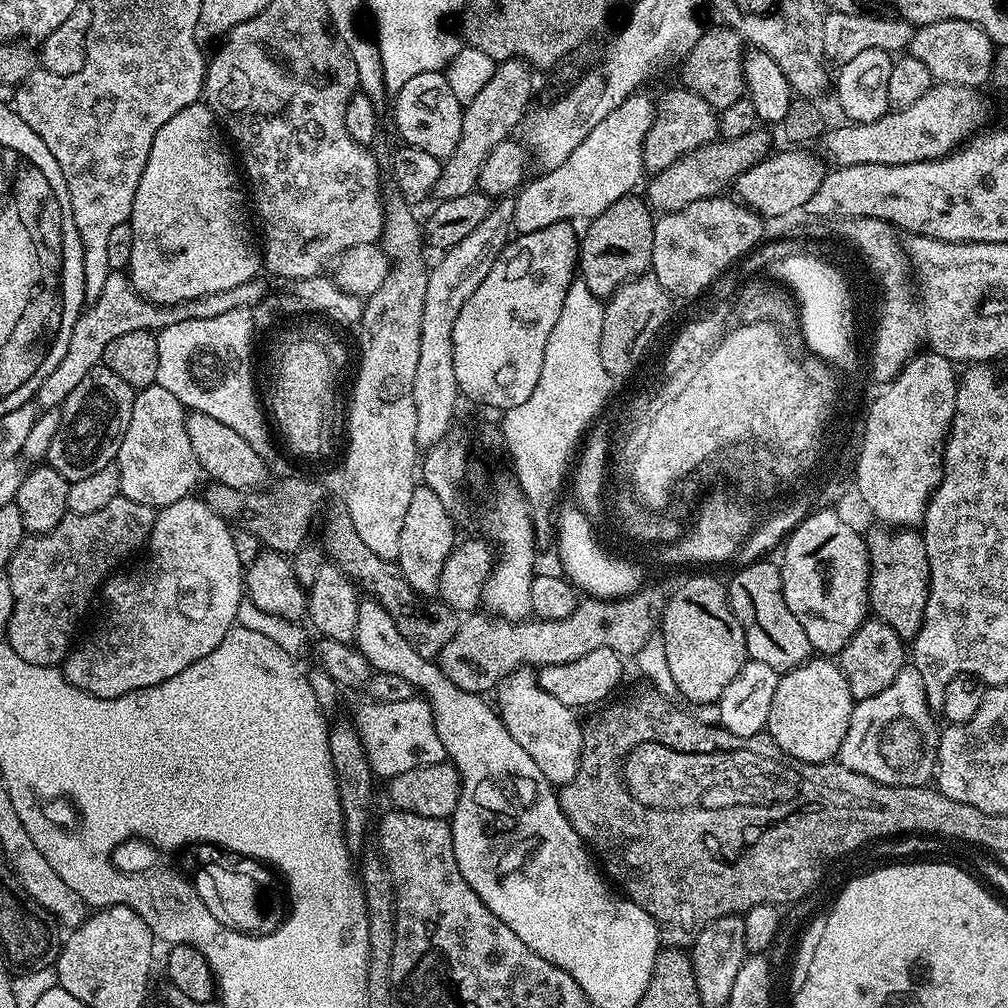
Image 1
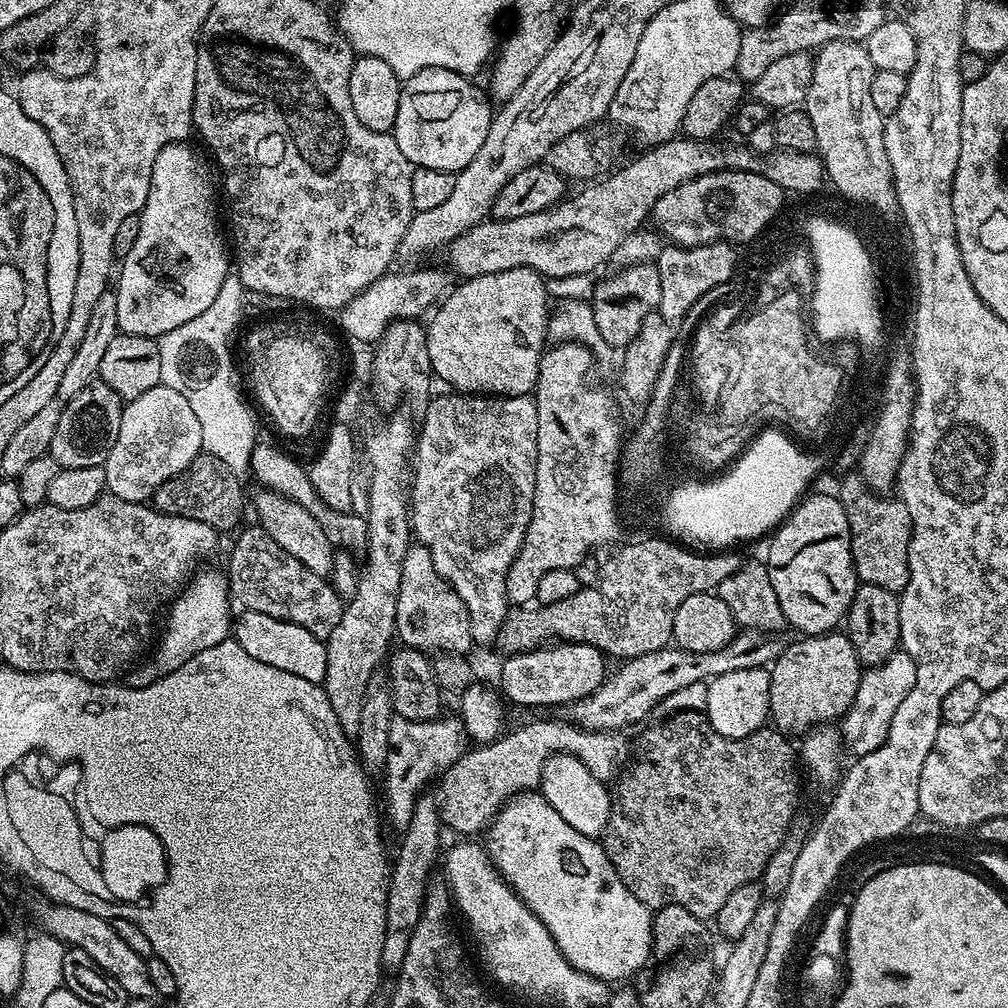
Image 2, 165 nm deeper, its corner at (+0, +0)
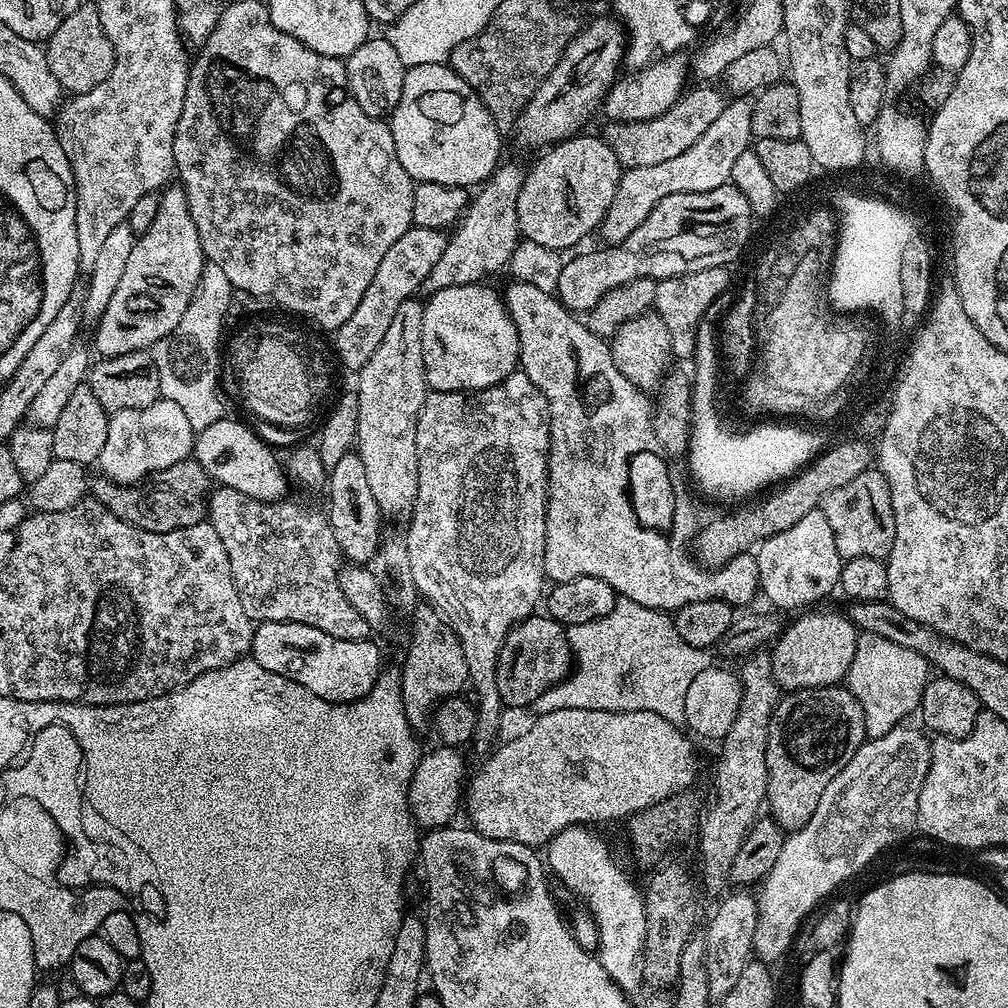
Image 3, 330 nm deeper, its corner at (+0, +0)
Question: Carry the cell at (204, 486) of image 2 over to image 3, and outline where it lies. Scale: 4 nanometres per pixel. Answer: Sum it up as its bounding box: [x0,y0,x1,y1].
[90,458,210,532]

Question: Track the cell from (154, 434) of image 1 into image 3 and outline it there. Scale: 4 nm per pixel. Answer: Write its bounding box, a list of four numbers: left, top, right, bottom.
[98,398,194,484]

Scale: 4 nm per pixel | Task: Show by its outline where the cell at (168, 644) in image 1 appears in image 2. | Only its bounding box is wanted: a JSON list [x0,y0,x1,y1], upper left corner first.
[126,568,234,690]

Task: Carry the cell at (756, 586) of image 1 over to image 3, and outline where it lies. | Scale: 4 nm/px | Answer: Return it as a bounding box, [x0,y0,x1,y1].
[502,279,760,614]

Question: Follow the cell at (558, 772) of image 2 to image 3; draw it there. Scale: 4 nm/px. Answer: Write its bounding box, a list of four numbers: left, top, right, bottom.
[546,824,646,994]

